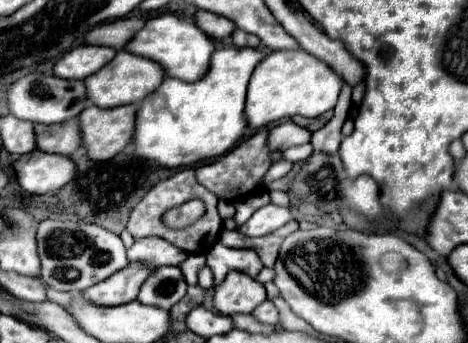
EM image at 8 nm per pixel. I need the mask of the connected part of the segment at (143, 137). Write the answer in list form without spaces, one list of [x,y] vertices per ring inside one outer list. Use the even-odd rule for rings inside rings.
[[[226,46],[212,54],[208,74],[196,82],[182,82],[176,78],[164,78],[164,82],[148,94],[138,106],[136,122],[134,122],[134,138],[132,138],[132,154],[140,160],[158,164],[162,168],[178,168],[178,166],[192,166],[202,160],[218,158],[226,154],[248,130],[244,120],[244,100],[246,100],[246,86],[250,80],[252,70],[262,60],[264,52],[254,48],[236,48]]]

